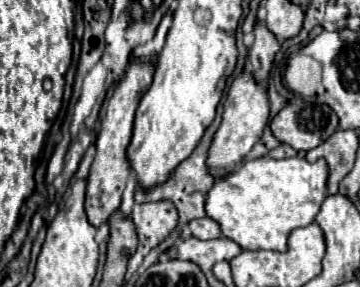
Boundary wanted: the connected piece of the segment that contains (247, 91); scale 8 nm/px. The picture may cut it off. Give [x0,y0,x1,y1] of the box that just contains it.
[209,71,269,179]

